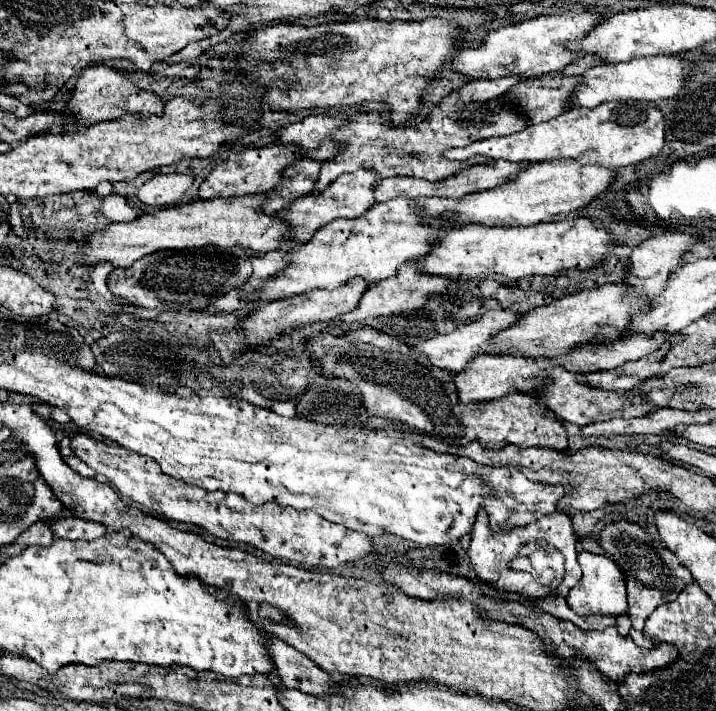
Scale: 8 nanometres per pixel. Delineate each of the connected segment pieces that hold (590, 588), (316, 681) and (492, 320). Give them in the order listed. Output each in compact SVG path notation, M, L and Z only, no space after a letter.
M588 551L578 553L578 563L582 567L582 579L570 589L566 601L578 615L620 615L628 609L626 577L622 569L606 555L594 555Z
M272 637L272 661L276 661L276 673L284 685L304 693L324 693L328 689L330 675L318 669L304 653L276 637Z
M504 309L502 311L488 311L478 321L464 323L464 325L460 325L458 329L454 329L448 335L436 335L436 337L432 337L432 339L416 345L416 351L420 351L422 355L426 355L428 361L434 367L448 369L452 373L460 373L476 357L476 351L480 349L480 345L486 345L488 341L492 341L492 337L496 337L496 333L500 333L502 329L506 329L508 325L512 325L518 319L520 319L520 315L514 315L514 313L504 311Z

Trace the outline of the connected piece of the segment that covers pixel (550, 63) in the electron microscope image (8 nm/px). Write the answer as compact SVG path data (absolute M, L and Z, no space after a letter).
M566 11L556 17L536 17L516 25L508 25L508 27L490 31L478 47L462 47L450 59L450 67L454 73L460 73L470 79L484 79L484 77L498 79L498 77L510 77L510 75L528 79L528 77L560 71L570 61L584 57L582 53L572 53L564 43L578 41L600 19L602 15L596 15L596 13Z

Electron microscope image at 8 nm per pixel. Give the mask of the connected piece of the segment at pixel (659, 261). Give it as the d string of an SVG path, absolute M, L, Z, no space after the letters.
M666 231L666 233L660 233L654 239L642 241L630 253L630 267L628 267L628 275L624 277L624 283L630 285L636 295L654 299L664 289L668 273L672 269L678 269L682 265L682 255L698 239L700 239L698 235L686 235L686 233L678 233L678 231Z

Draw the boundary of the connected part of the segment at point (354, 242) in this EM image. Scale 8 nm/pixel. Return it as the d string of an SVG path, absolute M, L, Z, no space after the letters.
M398 197L370 207L362 217L334 219L332 223L322 225L308 243L298 247L288 265L256 291L254 301L280 301L308 293L310 289L336 289L356 277L366 283L376 283L396 275L396 269L402 263L424 257L434 237L440 237L444 229L440 221L422 221L408 205L410 199Z

